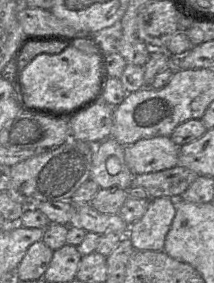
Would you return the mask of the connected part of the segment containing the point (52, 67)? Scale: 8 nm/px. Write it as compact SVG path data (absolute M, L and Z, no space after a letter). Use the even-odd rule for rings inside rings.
M66 47L58 54L39 54L21 72L16 83L27 106L50 111L66 111L90 99L99 83L99 59L75 47Z

